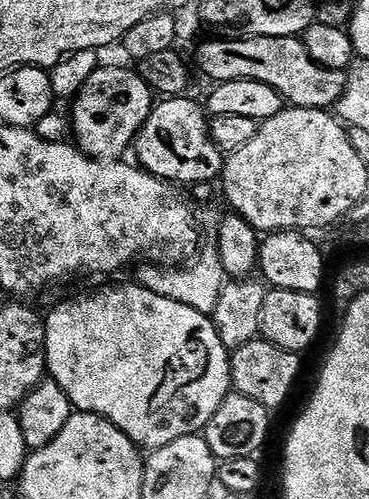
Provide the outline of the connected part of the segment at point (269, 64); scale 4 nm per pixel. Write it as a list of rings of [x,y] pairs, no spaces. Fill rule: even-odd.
[[[253,35],[251,37],[236,37],[231,43],[228,39],[213,38],[214,54],[212,54],[212,72],[207,76],[216,83],[230,81],[258,81],[262,85],[270,85],[284,98],[285,104],[294,107],[314,107],[317,109],[331,108],[348,90],[348,78],[343,70],[325,69],[308,54],[308,48],[296,37],[273,37],[271,35]]]

